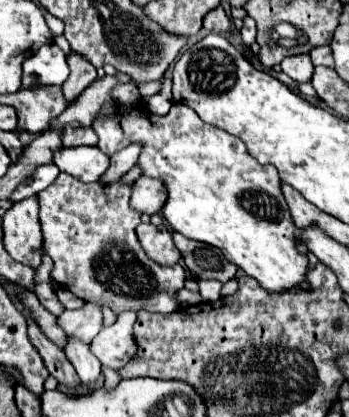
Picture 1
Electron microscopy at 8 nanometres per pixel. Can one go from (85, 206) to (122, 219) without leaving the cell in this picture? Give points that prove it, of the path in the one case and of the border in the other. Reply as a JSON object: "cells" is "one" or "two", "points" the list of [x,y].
{"cells":"one","points":[[103,212]]}

